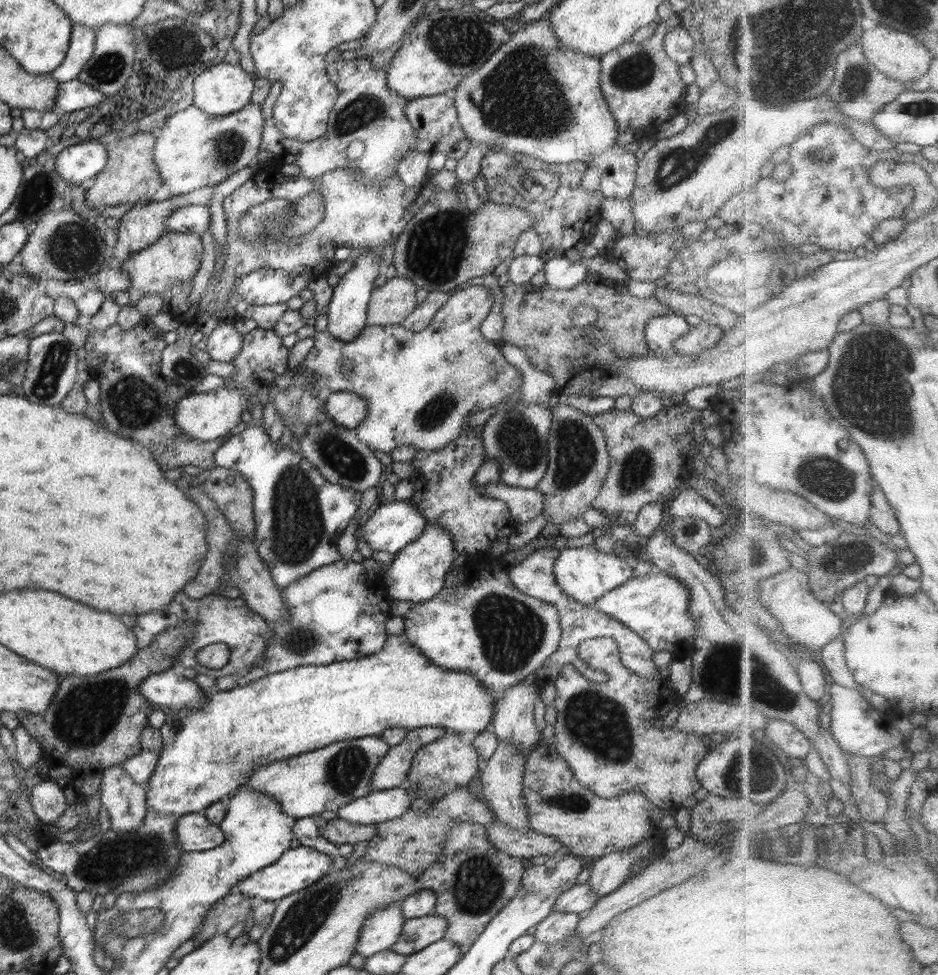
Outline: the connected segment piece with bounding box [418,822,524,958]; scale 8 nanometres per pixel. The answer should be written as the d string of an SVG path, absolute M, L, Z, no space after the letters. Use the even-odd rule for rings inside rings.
M457 822L448 832L447 841L443 844L440 857L428 867L418 878L422 889L430 889L436 895L435 915L446 919L447 929L444 940L449 940L460 949L463 957L471 944L482 934L486 925L501 911L506 903L518 892L523 875L522 862L518 857L513 858L502 853L489 841L487 826L474 822Z

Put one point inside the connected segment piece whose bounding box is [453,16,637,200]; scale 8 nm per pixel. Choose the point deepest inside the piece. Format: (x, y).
(533, 96)

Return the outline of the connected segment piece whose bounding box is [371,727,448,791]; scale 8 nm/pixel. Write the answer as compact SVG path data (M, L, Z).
M442 727L415 728L408 732L400 744L389 747L378 763L372 775L372 791L406 786L407 772L415 752L425 744L442 738L447 732L448 730Z

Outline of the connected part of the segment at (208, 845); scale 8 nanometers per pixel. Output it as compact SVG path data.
M201 812L186 813L175 822L175 836L182 851L198 852L217 848L225 836L218 824L212 824Z

